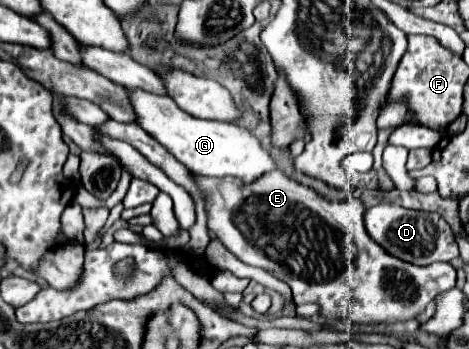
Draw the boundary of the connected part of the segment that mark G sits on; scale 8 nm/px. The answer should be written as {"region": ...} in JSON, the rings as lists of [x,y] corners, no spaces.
{"region":[[[127,89],[135,123],[149,133],[155,141],[159,141],[177,161],[181,161],[189,171],[207,175],[207,177],[239,177],[245,183],[255,181],[263,173],[275,169],[273,159],[269,153],[247,133],[247,129],[225,123],[225,121],[213,121],[213,119],[199,119],[175,105],[171,97],[147,93],[143,89]]]}

